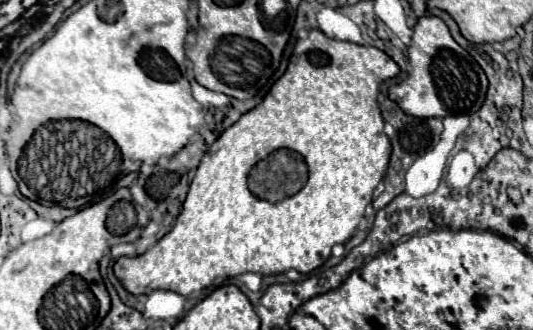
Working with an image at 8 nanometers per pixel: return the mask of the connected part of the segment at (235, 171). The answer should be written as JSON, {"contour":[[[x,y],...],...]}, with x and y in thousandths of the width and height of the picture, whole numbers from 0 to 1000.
{"contour":[[[585,88],[582,106],[574,118],[563,118],[552,136],[552,161],[544,173],[540,209],[537,221],[510,258],[510,270],[499,282],[499,294],[492,300],[488,318],[480,318],[477,330],[469,330],[465,342],[458,342],[435,385],[428,385],[402,433],[398,445],[386,458],[383,482],[371,500],[371,518],[360,542],[353,597],[345,609],[341,645],[334,652],[326,688],[319,706],[311,706],[289,748],[281,748],[274,767],[255,773],[255,779],[225,779],[214,797],[214,833],[225,845],[225,858],[248,888],[248,894],[278,894],[293,876],[323,876],[334,882],[341,894],[356,894],[360,882],[383,876],[390,870],[405,839],[443,839],[465,821],[480,821],[492,833],[514,833],[514,827],[537,827],[544,815],[559,821],[559,827],[582,827],[589,815],[597,815],[615,779],[619,779],[619,755],[630,736],[649,736],[675,664],[683,658],[683,633],[690,615],[698,615],[698,585],[709,567],[709,555],[720,542],[724,512],[728,512],[728,488],[732,488],[732,421],[720,403],[720,361],[709,324],[709,282],[713,282],[713,252],[720,239],[743,233],[750,215],[750,203],[743,197],[743,185],[735,173],[728,173],[720,155],[698,142],[698,136],[668,136],[668,130],[653,130],[653,124],[630,124],[612,112],[600,88]]]}

